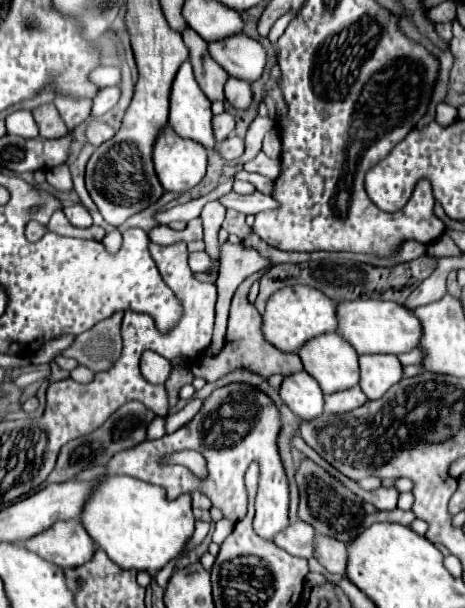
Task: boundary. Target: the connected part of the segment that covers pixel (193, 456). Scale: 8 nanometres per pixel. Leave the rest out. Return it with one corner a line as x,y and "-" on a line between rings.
180,451
176,455
166,456
163,461
169,464
169,460
176,461
176,463
182,463
186,465
188,469
192,469
198,477
204,477
204,457
200,457
200,453
196,451

